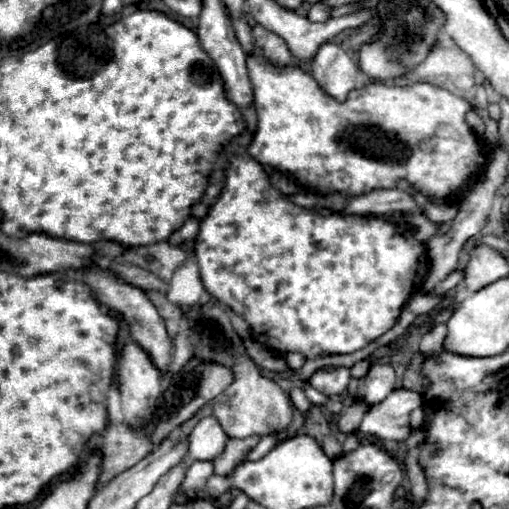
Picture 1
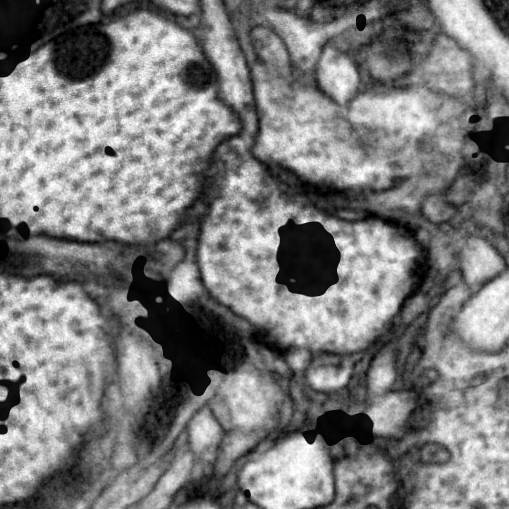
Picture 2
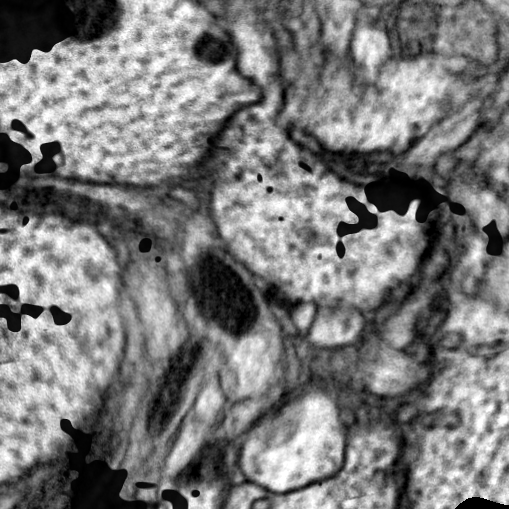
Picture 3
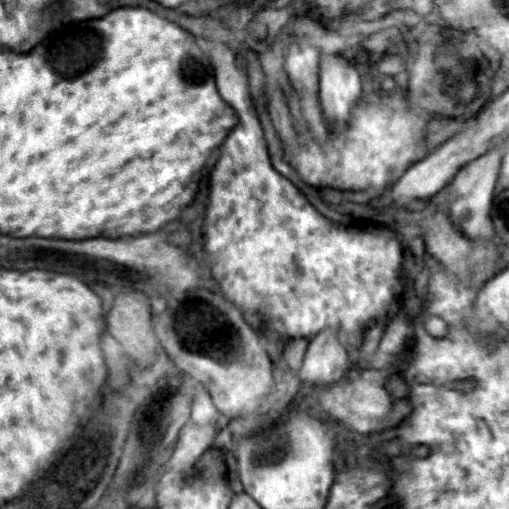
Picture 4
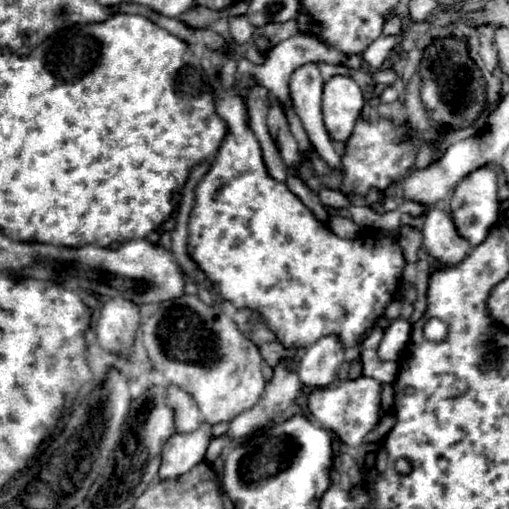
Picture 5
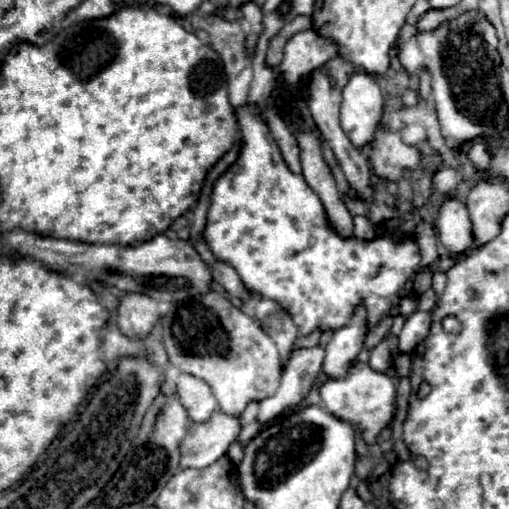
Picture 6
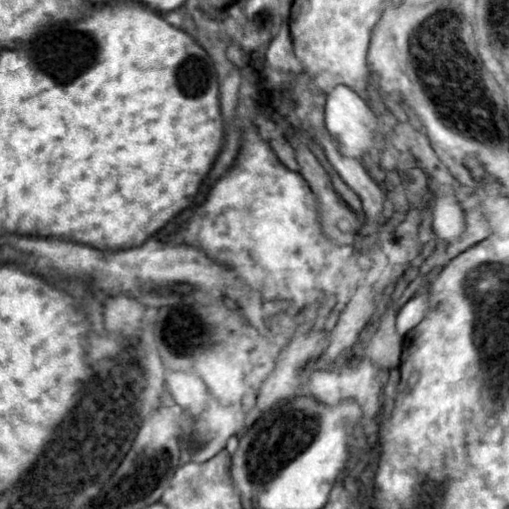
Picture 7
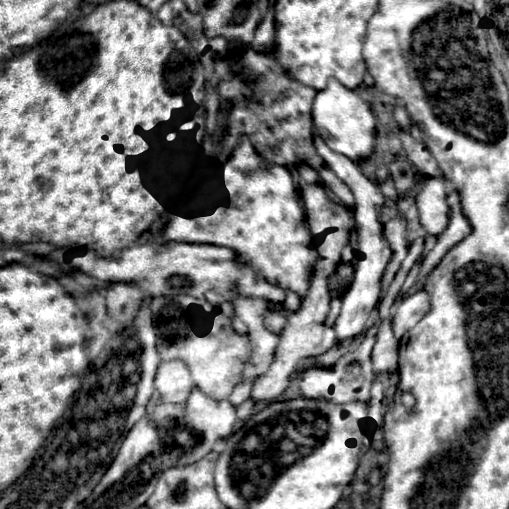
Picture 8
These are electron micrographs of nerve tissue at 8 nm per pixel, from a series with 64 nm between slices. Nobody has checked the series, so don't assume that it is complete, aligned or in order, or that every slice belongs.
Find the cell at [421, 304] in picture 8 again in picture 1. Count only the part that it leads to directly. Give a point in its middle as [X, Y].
[380, 381]

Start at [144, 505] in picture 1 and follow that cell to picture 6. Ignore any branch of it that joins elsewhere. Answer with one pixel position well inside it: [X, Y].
[204, 444]

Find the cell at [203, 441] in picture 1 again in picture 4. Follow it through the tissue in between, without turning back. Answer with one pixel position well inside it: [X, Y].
[203, 411]

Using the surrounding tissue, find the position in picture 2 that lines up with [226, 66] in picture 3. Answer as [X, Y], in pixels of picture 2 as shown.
[207, 95]

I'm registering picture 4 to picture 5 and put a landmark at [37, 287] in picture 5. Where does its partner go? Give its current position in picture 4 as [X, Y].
[41, 276]

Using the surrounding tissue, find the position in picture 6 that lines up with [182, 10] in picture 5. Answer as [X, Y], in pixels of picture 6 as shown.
[200, 6]

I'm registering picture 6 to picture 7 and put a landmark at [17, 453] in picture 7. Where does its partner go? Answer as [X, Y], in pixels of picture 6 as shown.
[18, 450]

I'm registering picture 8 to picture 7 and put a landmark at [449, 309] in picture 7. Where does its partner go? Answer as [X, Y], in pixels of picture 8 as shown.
[441, 312]

